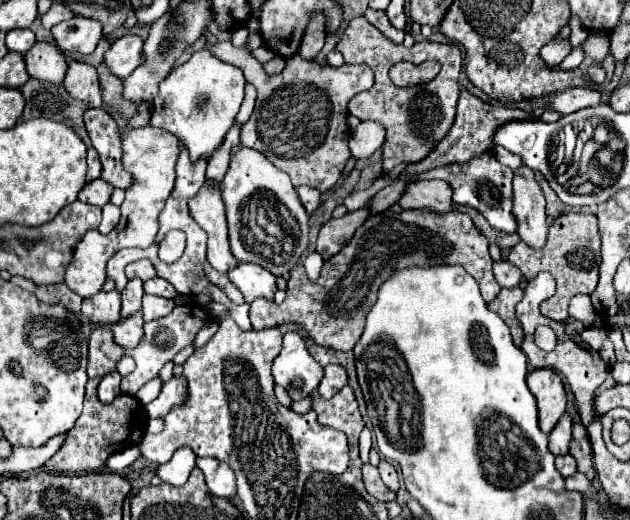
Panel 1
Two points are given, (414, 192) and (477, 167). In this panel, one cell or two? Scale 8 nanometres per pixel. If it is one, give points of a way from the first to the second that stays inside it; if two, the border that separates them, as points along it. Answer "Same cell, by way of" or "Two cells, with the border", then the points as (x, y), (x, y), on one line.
Two cells, with the border (407, 183), (418, 180), (445, 180), (445, 183), (448, 183), (449, 187), (452, 189), (453, 205), (456, 206)

